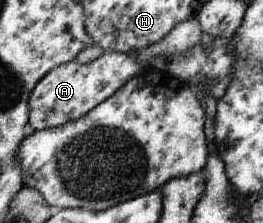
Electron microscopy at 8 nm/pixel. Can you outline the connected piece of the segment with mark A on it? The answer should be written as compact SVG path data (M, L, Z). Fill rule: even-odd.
M104 51L92 62L80 64L74 60L58 65L37 82L30 95L30 128L32 131L65 125L66 121L84 117L95 106L113 96L126 81L135 77L146 67L146 63L134 60L128 53Z

